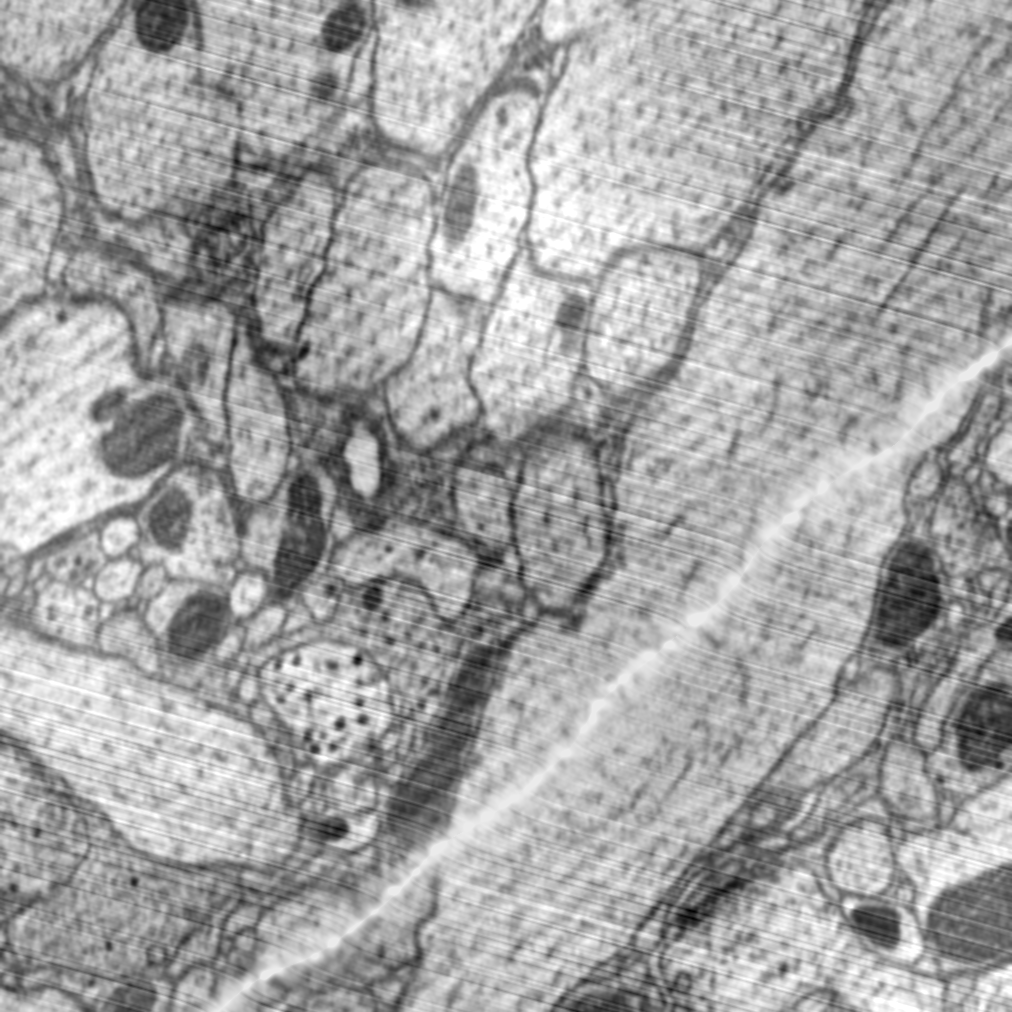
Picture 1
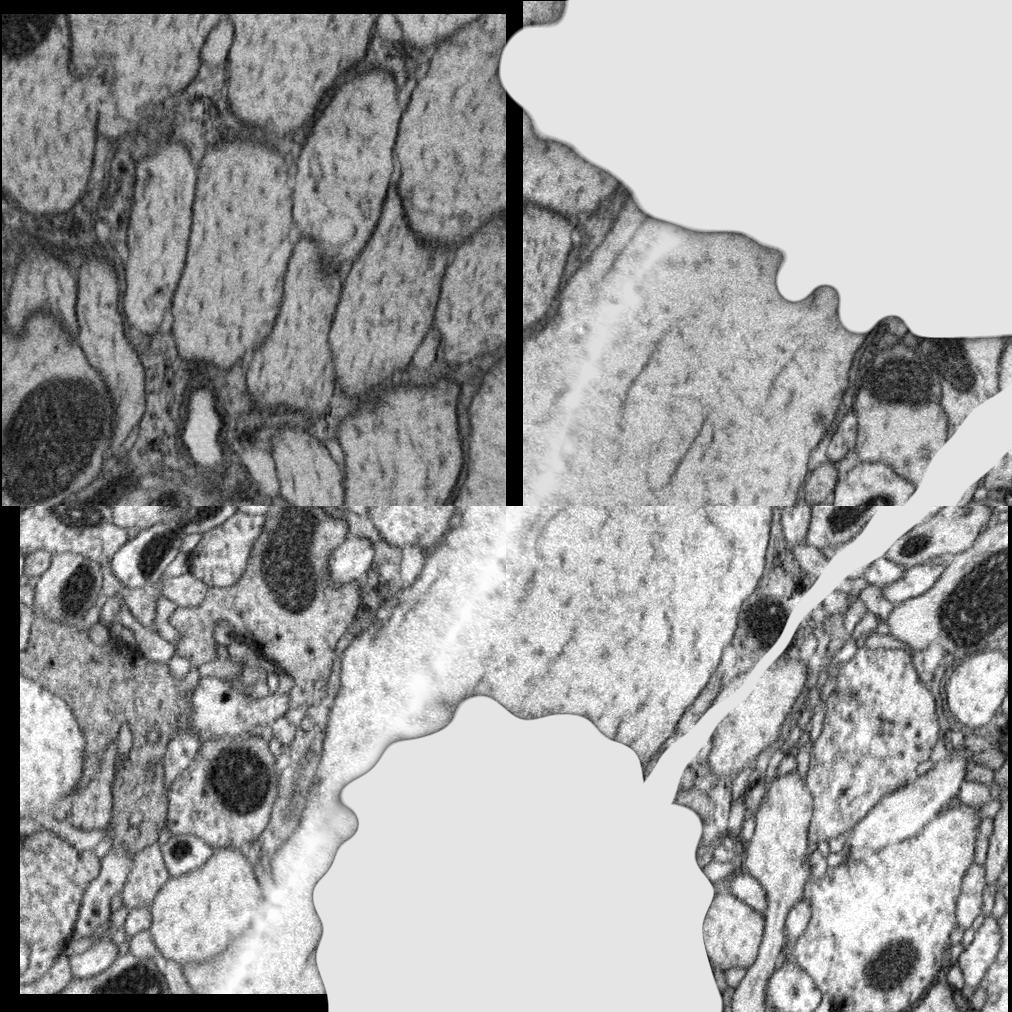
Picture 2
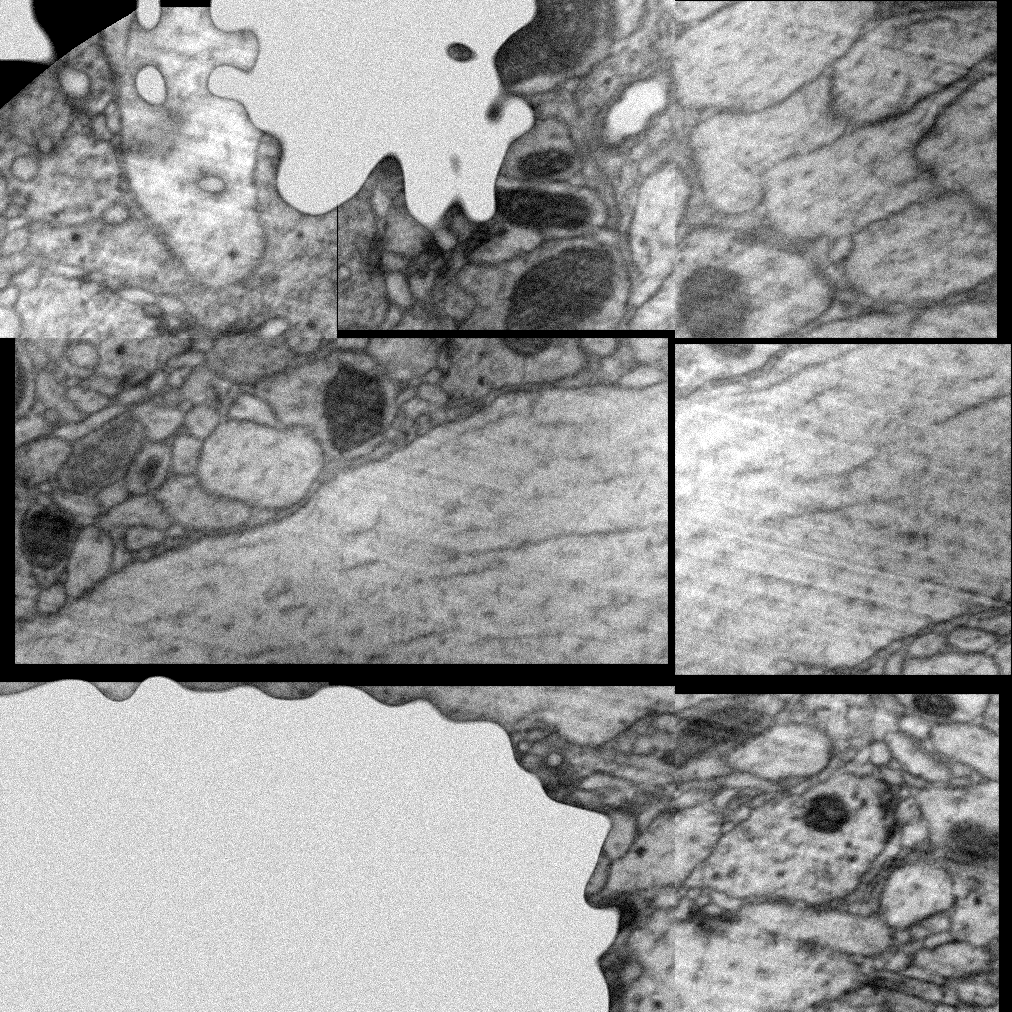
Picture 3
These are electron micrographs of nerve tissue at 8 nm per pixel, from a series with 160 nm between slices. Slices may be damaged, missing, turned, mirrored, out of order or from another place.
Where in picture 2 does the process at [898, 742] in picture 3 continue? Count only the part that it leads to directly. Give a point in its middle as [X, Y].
[919, 579]

